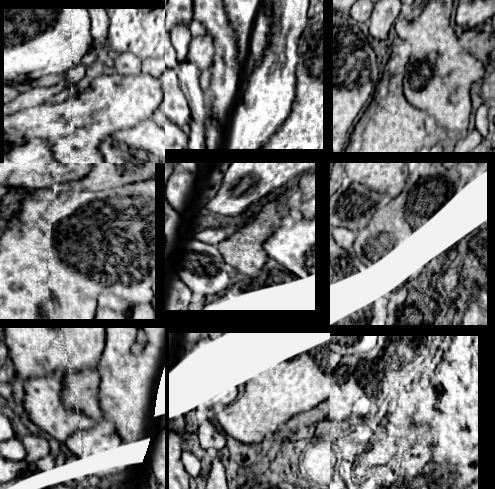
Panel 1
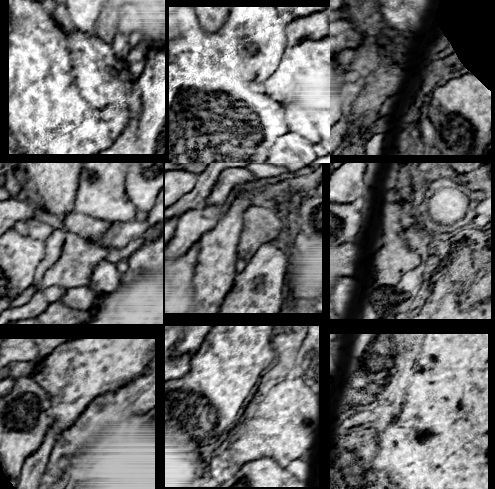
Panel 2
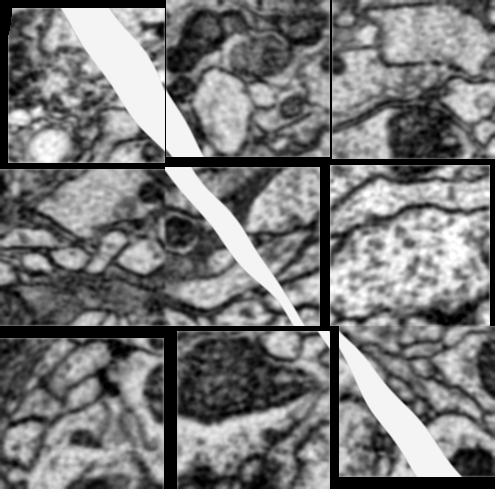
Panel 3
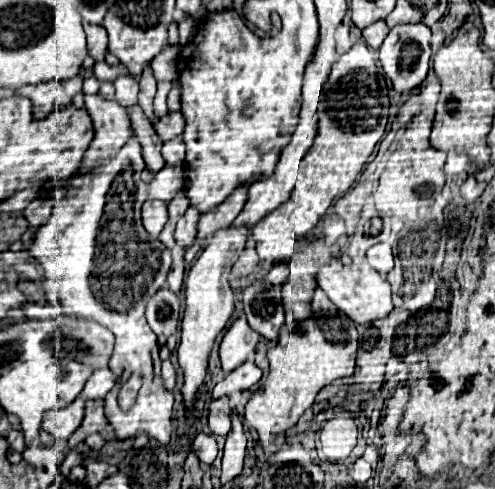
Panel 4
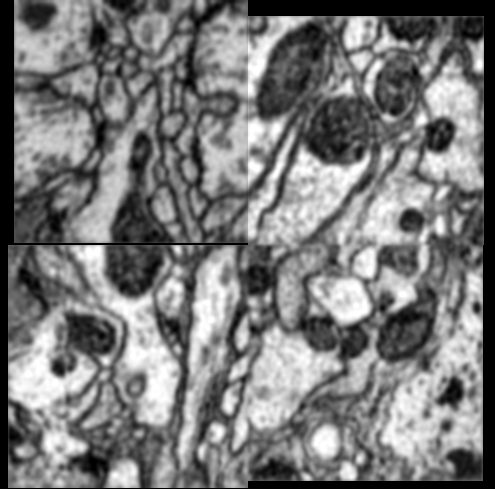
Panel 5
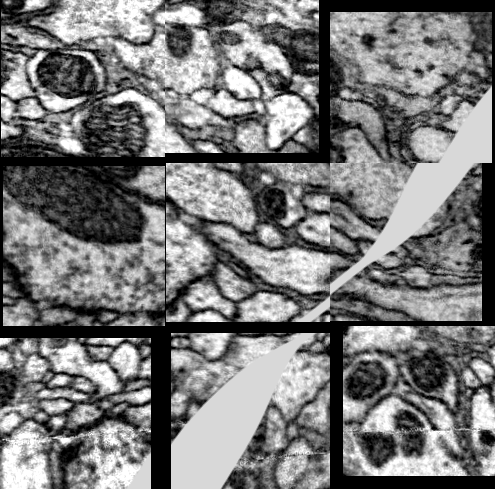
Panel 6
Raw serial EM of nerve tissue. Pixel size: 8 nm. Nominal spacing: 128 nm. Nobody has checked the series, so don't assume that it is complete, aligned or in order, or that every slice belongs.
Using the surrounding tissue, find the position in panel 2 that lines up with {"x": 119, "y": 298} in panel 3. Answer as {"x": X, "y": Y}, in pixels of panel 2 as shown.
{"x": 330, "y": 137}

